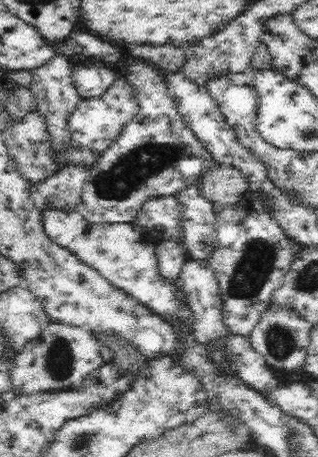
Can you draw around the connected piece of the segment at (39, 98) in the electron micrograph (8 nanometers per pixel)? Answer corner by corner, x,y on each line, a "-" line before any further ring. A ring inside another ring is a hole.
31,71
31,80
27,86
33,96
35,96
35,112
44,116
45,122
48,124
47,128
52,136
56,148
65,146
65,143
70,139
70,134
67,130
67,120
71,111
74,111
77,108
79,102
82,101
82,98
78,95
77,89
71,82
33,82
32,71

